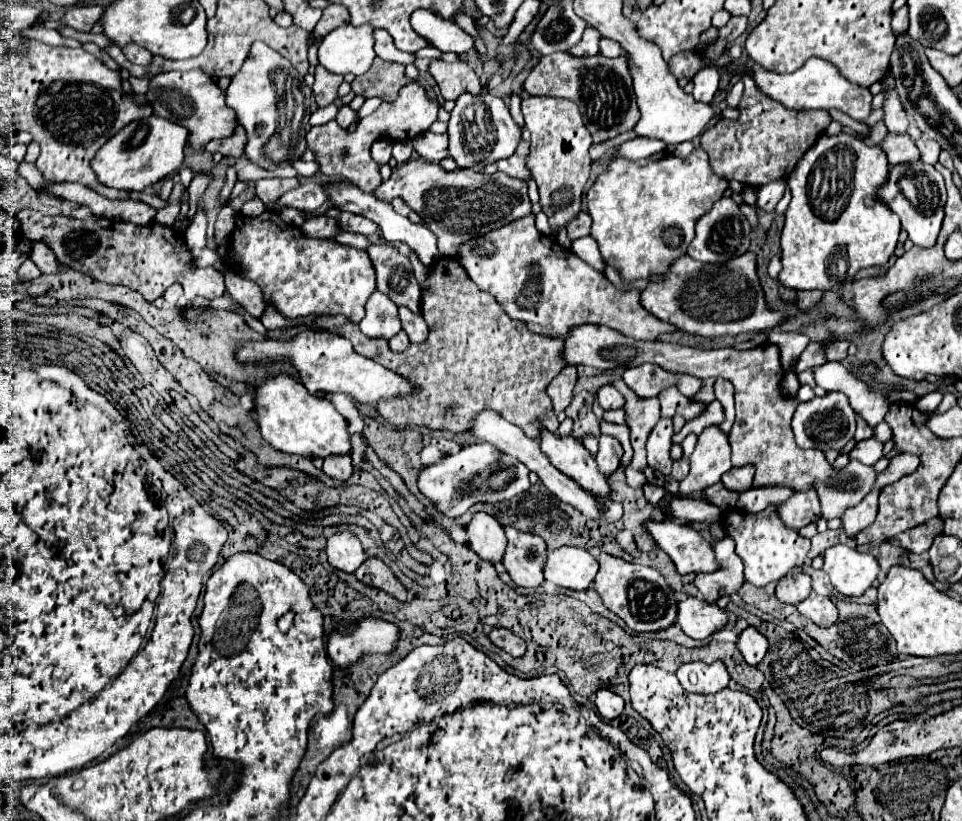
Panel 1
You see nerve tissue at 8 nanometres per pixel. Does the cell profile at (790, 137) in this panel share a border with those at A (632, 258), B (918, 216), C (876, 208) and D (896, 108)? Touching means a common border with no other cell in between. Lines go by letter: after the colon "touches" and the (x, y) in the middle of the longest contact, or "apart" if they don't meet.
A: touches (712, 166)
B: apart
C: touches (803, 155)
D: apart

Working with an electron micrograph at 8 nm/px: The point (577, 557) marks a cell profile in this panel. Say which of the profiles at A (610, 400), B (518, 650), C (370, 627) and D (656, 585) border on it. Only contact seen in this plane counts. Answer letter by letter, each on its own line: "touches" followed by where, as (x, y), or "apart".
A: apart
B: apart
C: apart
D: touches (598, 566)

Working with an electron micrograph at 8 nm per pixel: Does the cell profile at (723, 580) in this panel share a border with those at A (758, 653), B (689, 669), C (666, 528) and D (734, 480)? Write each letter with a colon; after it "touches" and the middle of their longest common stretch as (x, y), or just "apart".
A: apart
B: apart
C: touches (715, 558)
D: apart

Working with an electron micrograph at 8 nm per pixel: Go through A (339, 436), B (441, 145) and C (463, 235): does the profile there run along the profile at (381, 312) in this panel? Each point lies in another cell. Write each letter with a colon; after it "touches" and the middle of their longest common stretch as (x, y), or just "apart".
A: apart
B: apart
C: apart

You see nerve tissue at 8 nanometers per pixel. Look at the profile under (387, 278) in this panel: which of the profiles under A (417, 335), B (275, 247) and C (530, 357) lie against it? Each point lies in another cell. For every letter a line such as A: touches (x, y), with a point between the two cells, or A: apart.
A: touches (410, 310)
B: touches (373, 268)
C: touches (418, 283)

